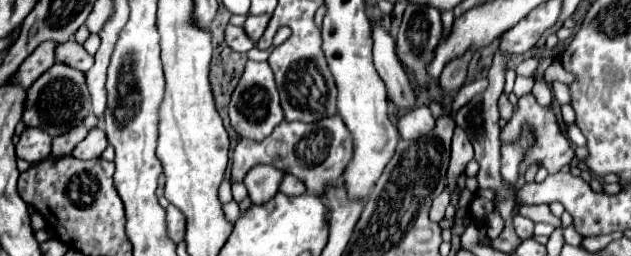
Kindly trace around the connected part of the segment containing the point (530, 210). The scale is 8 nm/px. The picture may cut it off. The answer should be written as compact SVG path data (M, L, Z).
M540 204L540 205L522 205L519 207L519 213L524 217L533 219L535 223L537 221L545 221L545 223L551 223L555 227L561 225L561 219L557 219L551 211L549 211L549 205Z

